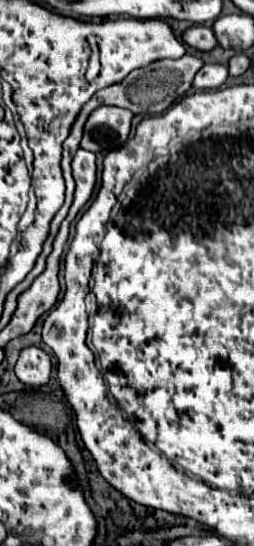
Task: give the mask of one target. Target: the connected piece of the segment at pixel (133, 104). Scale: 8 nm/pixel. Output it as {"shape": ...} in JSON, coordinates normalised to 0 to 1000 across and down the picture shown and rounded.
{"shape":[[[736,99],[728,106],[705,106],[705,110],[618,110],[587,121],[571,121],[571,125],[524,128],[492,147],[476,147],[476,154],[445,154],[445,158],[421,158],[421,161],[390,165],[327,194],[319,209],[303,212],[303,223],[287,227],[287,238],[280,238],[280,245],[272,245],[272,253],[256,256],[256,267],[248,267],[240,304],[280,304],[280,289],[311,271],[311,260],[319,260],[319,249],[327,249],[327,238],[335,238],[335,223],[374,198],[421,190],[421,194],[500,194],[508,201],[524,201],[524,209],[634,209],[665,194],[681,194],[681,187],[697,179],[713,179],[752,161],[760,143],[791,125],[799,125],[799,110],[776,106],[776,103],[752,103],[752,99]]]}

